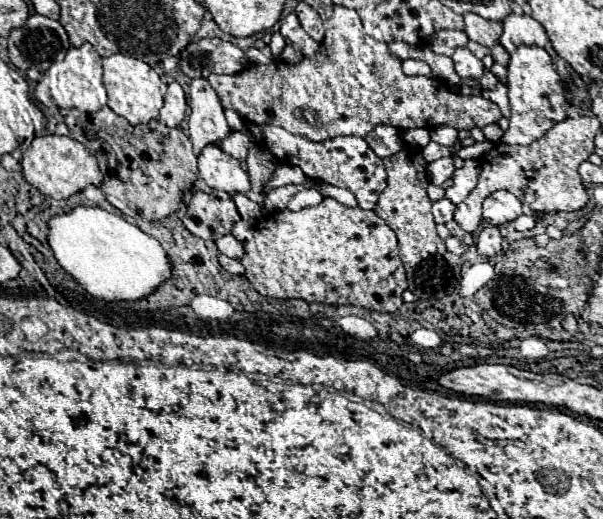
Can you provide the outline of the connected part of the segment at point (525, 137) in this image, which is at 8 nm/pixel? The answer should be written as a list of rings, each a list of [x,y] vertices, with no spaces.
[[[518,46],[508,64],[508,90],[510,90],[510,126],[502,136],[506,144],[532,144],[544,136],[556,122],[566,118],[568,102],[564,98],[564,82],[556,74],[552,60],[544,48]]]

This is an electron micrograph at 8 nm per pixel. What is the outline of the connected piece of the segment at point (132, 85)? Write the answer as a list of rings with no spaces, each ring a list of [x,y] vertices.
[[[124,54],[104,58],[104,86],[108,90],[108,106],[130,124],[136,126],[158,118],[158,110],[162,108],[166,94],[166,82],[162,82],[162,78],[146,62]]]

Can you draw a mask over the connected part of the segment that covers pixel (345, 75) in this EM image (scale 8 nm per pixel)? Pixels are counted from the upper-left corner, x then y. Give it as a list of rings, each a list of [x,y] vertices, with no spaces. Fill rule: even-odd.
[[[334,6],[334,14],[324,22],[326,38],[320,44],[318,54],[312,58],[304,58],[298,64],[288,62],[270,62],[270,64],[254,64],[246,70],[230,76],[210,74],[210,84],[218,92],[218,98],[224,108],[234,108],[246,122],[254,122],[258,126],[276,124],[284,130],[304,136],[314,142],[330,140],[336,136],[366,136],[376,124],[388,124],[394,128],[432,128],[438,124],[454,126],[456,130],[470,130],[472,126],[484,128],[486,124],[498,122],[502,118],[500,108],[482,98],[482,96],[460,96],[448,90],[448,86],[440,86],[436,80],[426,76],[408,76],[402,72],[402,62],[388,52],[386,42],[378,42],[364,32],[362,20],[356,10]]]

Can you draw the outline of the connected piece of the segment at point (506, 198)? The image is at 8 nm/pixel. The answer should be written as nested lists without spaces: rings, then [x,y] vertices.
[[[496,190],[484,200],[484,220],[488,220],[494,226],[512,222],[522,214],[522,202],[508,190]]]

